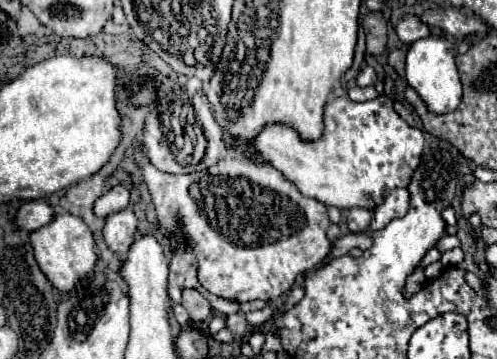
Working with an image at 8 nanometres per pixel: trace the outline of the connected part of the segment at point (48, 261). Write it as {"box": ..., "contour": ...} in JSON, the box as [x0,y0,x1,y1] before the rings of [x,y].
{"box":[31,214,97,292],"contour":[[[55,214],[47,226],[31,232],[31,248],[41,272],[61,292],[73,290],[73,286],[81,278],[89,276],[95,270],[95,262],[97,262],[95,240],[89,226],[79,216]]]}

